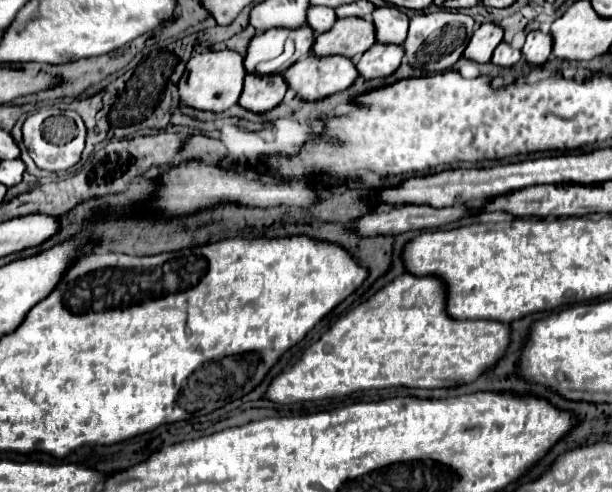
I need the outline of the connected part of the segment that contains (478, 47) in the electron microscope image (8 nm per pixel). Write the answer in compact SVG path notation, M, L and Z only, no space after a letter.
M482 23L474 31L474 35L472 35L472 39L464 51L464 57L472 59L476 63L488 63L492 59L494 49L502 43L502 39L504 39L504 29L500 25Z

